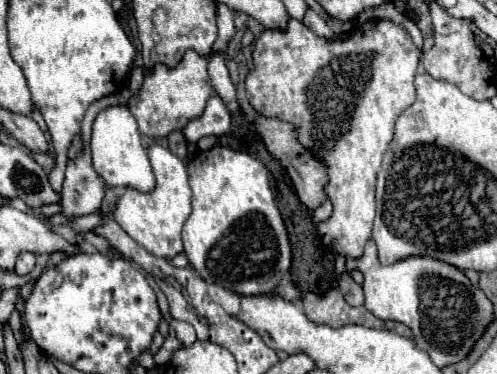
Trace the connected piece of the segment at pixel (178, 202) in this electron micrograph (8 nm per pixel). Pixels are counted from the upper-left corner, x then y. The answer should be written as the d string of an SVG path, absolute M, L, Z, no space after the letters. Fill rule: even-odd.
M158 143L148 147L148 157L152 161L152 169L156 175L156 189L150 193L142 193L142 191L128 187L124 191L124 195L118 199L112 217L148 253L170 259L170 257L182 253L182 227L184 227L186 219L190 217L192 193L188 187L186 164L176 155L172 155L172 151L168 151L168 147L162 147Z

